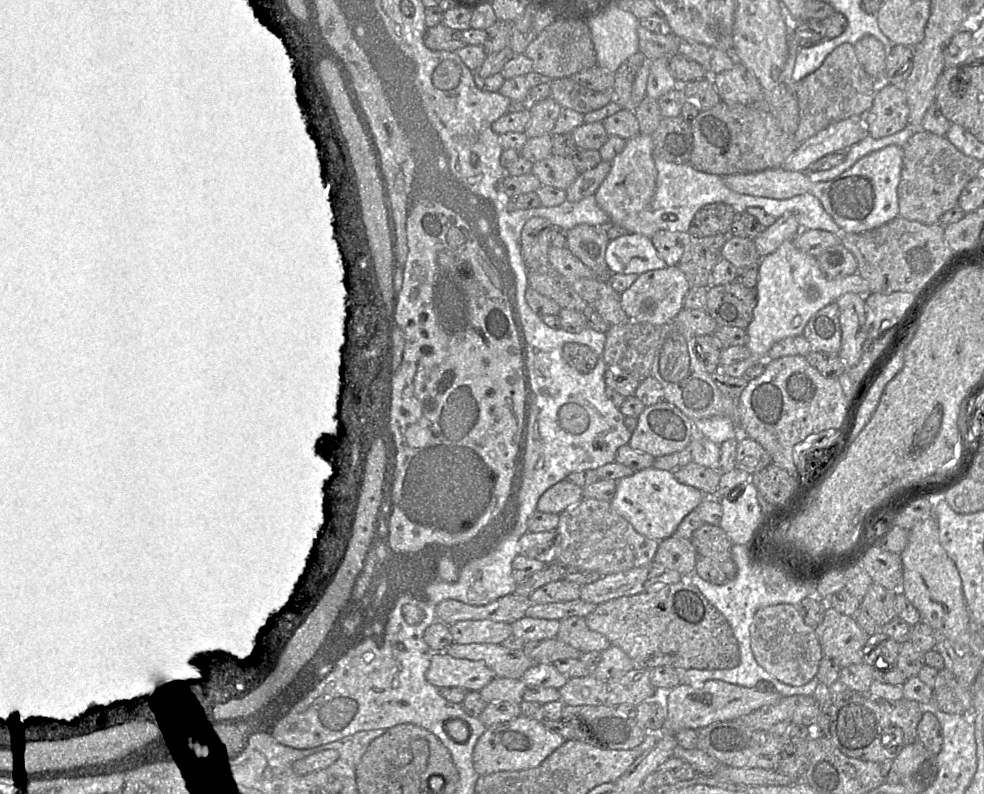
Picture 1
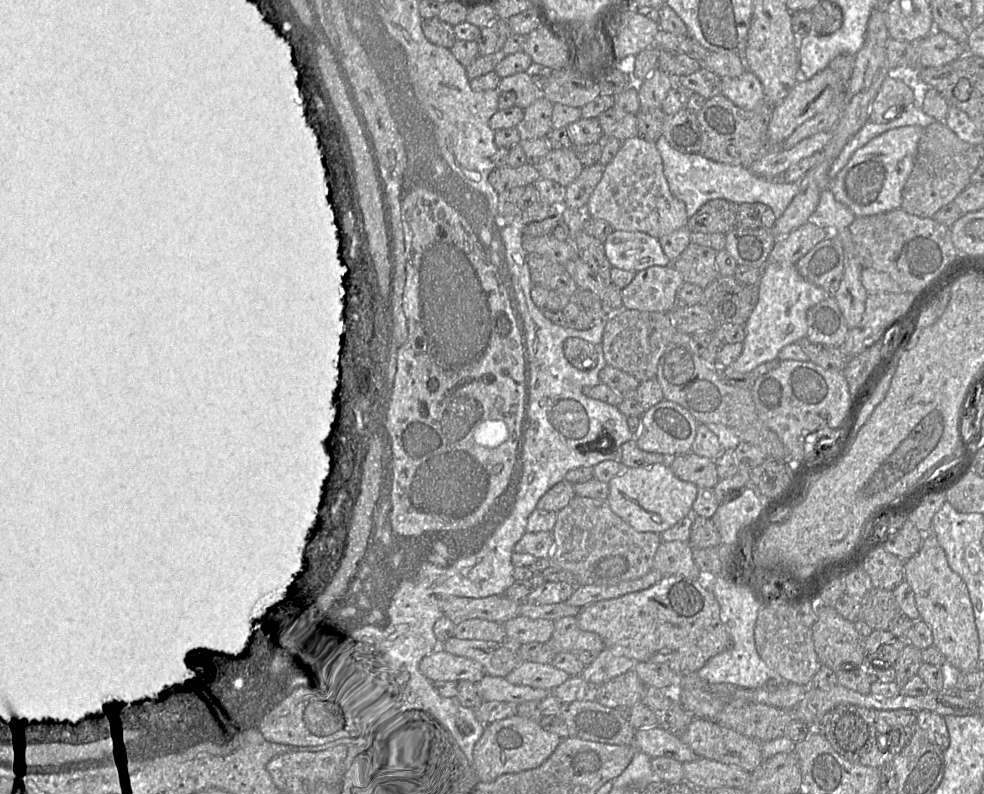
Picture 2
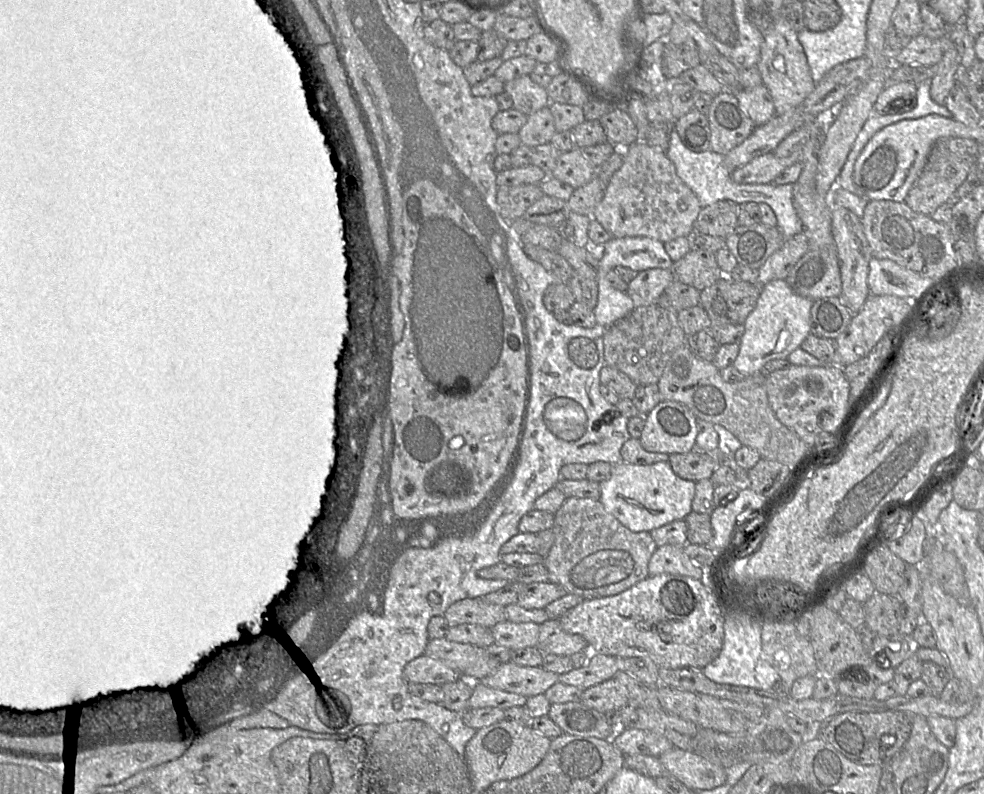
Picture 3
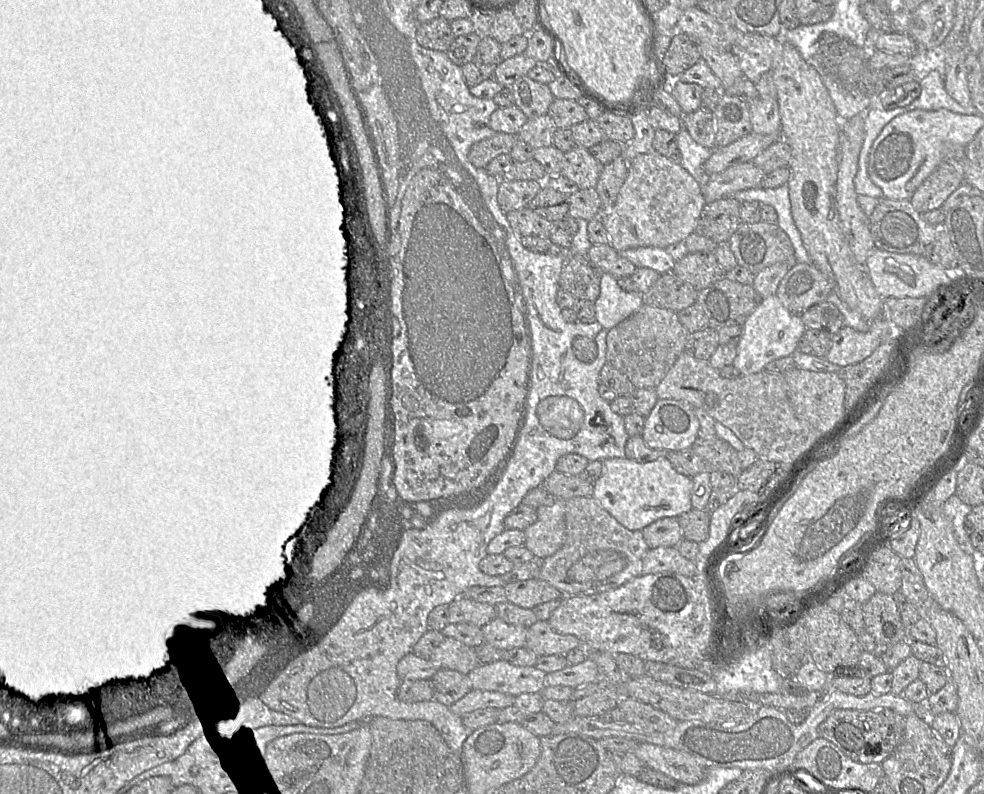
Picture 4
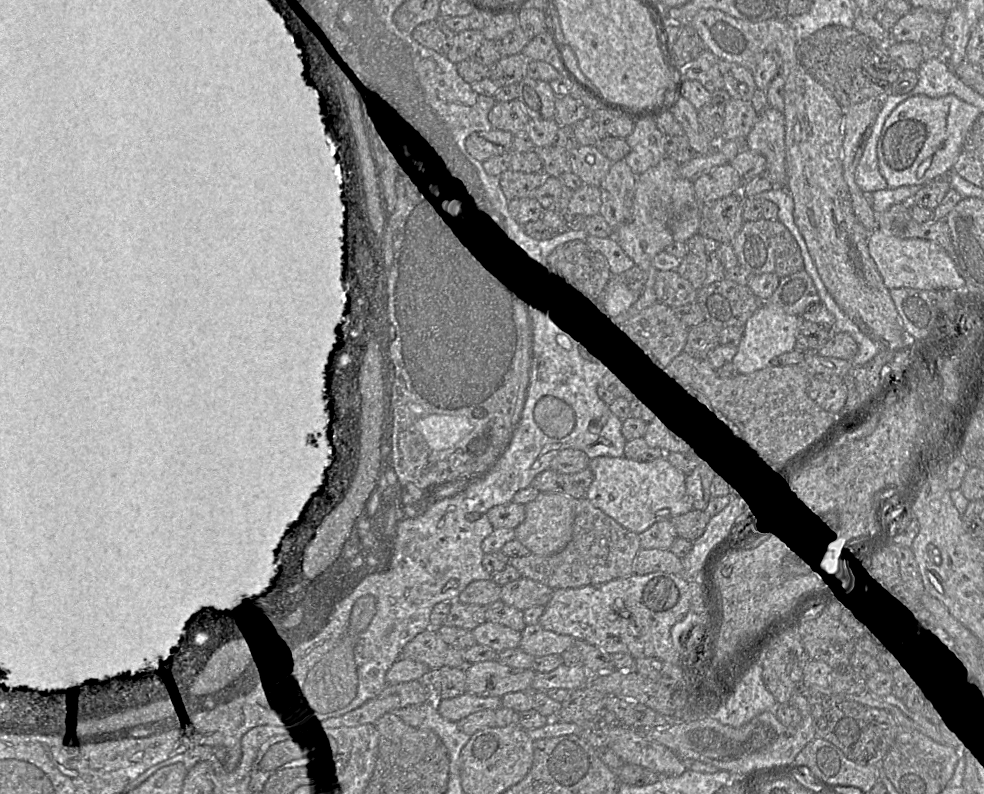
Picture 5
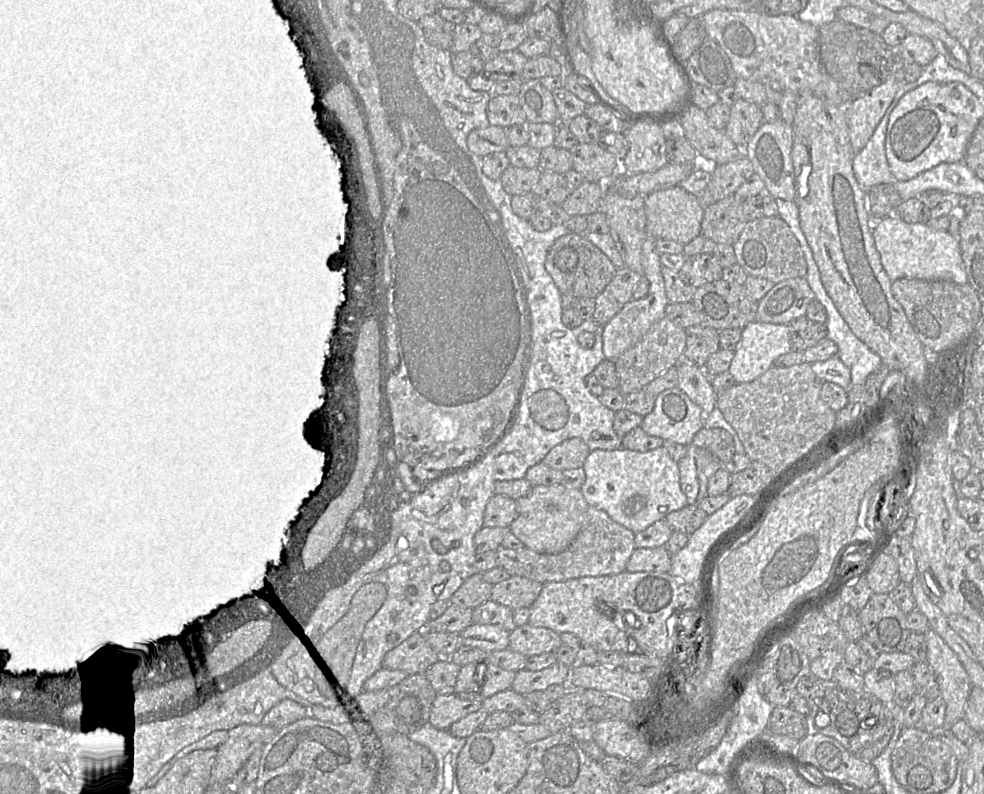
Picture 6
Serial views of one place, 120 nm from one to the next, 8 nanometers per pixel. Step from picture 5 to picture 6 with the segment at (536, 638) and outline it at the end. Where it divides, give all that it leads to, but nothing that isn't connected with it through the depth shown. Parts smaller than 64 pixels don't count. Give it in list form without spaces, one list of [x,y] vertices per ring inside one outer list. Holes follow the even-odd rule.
[[[516,626],[509,634],[509,649],[524,656],[555,652],[562,645],[560,635],[545,627]]]

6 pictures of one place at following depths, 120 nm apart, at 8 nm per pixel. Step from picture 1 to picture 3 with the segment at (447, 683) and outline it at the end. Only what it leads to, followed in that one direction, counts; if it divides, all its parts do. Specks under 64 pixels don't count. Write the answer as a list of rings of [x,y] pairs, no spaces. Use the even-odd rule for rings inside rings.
[[[424,654],[407,663],[404,675],[409,682],[444,685],[462,677],[457,669]]]

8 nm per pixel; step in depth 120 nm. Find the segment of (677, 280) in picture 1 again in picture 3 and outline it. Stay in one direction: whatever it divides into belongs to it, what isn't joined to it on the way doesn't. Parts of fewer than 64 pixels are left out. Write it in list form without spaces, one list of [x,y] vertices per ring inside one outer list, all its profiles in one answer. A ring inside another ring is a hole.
[[[652,268],[638,272],[626,293],[635,307],[656,304],[663,291],[674,281],[670,269]]]

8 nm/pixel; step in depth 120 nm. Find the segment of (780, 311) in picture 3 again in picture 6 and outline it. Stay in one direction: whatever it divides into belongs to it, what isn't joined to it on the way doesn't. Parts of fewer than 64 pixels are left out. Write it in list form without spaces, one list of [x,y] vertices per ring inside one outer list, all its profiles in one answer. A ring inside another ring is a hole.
[[[757,320],[747,324],[741,332],[729,372],[736,383],[751,382],[774,366],[774,361],[791,351],[789,328],[784,324],[772,324]]]

